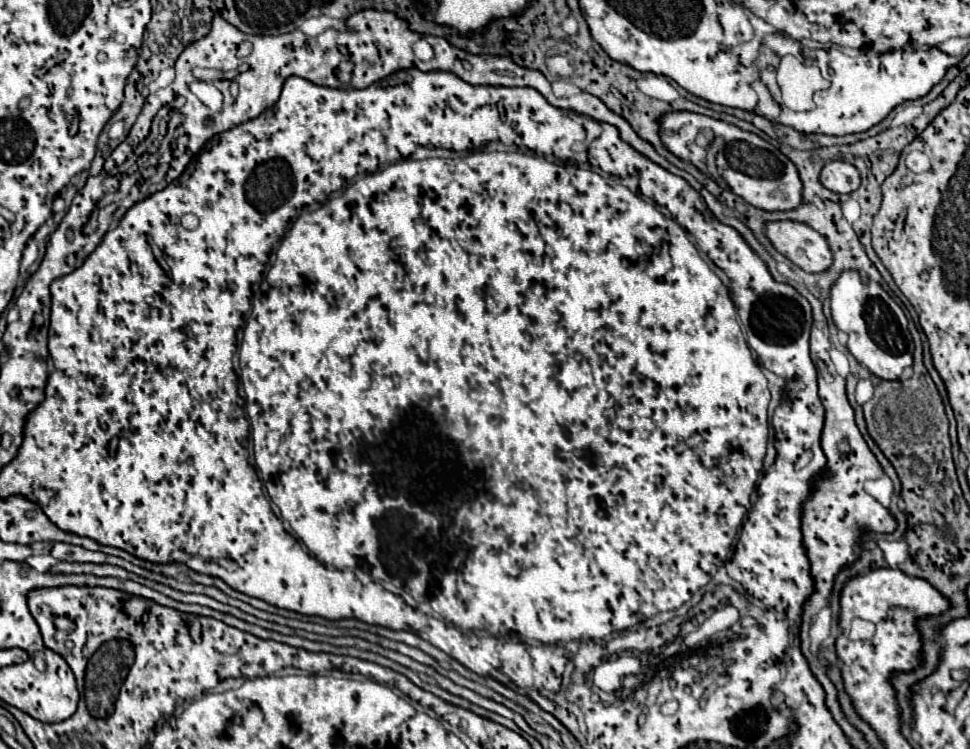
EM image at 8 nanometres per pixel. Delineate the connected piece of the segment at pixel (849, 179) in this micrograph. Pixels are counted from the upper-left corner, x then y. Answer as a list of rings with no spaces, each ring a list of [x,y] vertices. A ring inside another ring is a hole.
[[[830,162],[822,170],[822,184],[838,194],[852,194],[860,186],[858,170],[850,166],[848,162]]]

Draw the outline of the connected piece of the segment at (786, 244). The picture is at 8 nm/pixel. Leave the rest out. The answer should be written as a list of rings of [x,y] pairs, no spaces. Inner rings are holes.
[[[768,222],[766,236],[772,240],[778,252],[782,252],[790,262],[800,266],[804,272],[820,274],[826,272],[832,262],[832,250],[824,236],[800,222]]]

